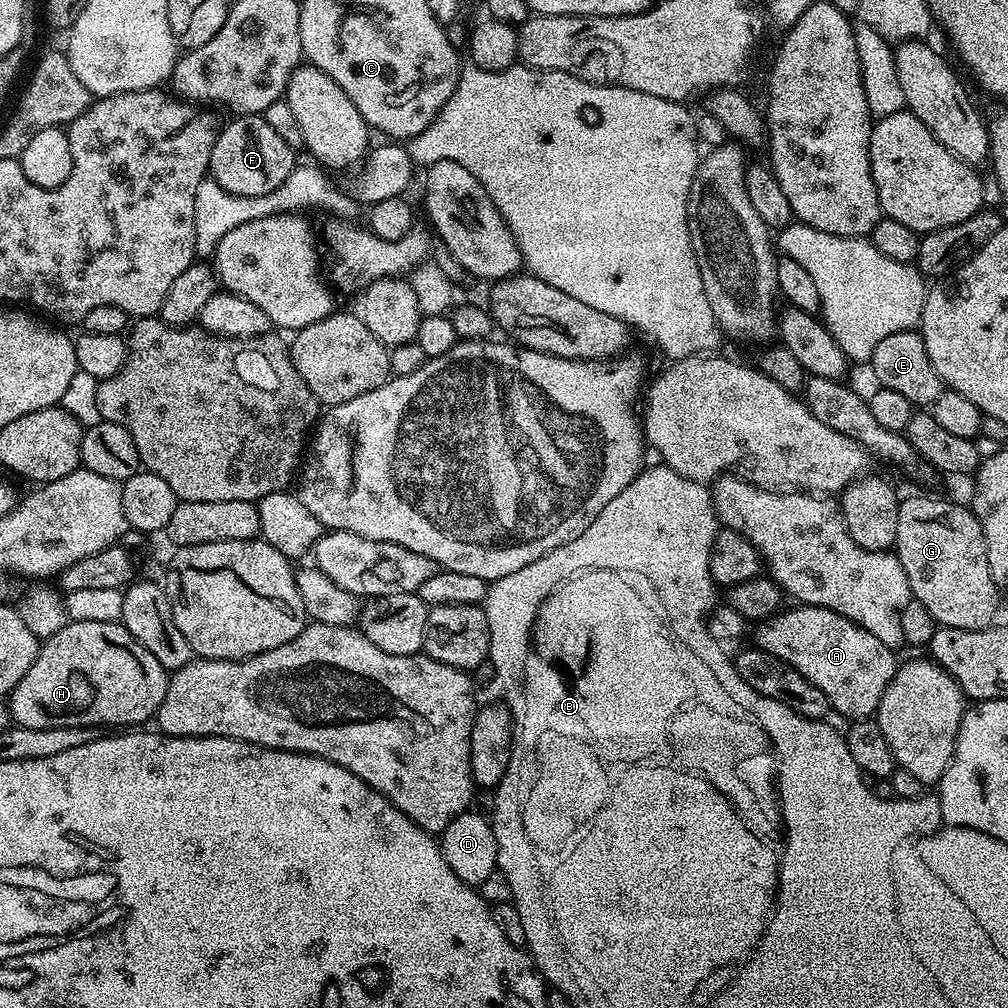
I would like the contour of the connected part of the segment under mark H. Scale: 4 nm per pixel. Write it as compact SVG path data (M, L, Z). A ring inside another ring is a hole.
M73 620L66 626L62 626L62 630L58 630L58 634L54 634L49 640L43 641L40 645L40 653L36 655L34 666L30 666L30 670L26 670L26 674L22 674L22 682L18 682L18 686L10 693L10 716L19 727L33 728L34 730L46 730L54 726L66 726L67 728L96 728L100 724L128 724L124 726L144 726L144 724L155 717L156 712L162 706L162 698L166 698L166 686L168 685L169 669L162 666L162 662L158 662L158 658L154 658L154 654L150 654L150 650L146 650L146 646L142 646L142 642L138 642L134 638L134 634L130 634L130 630L126 630L123 623L120 622L78 622Z

